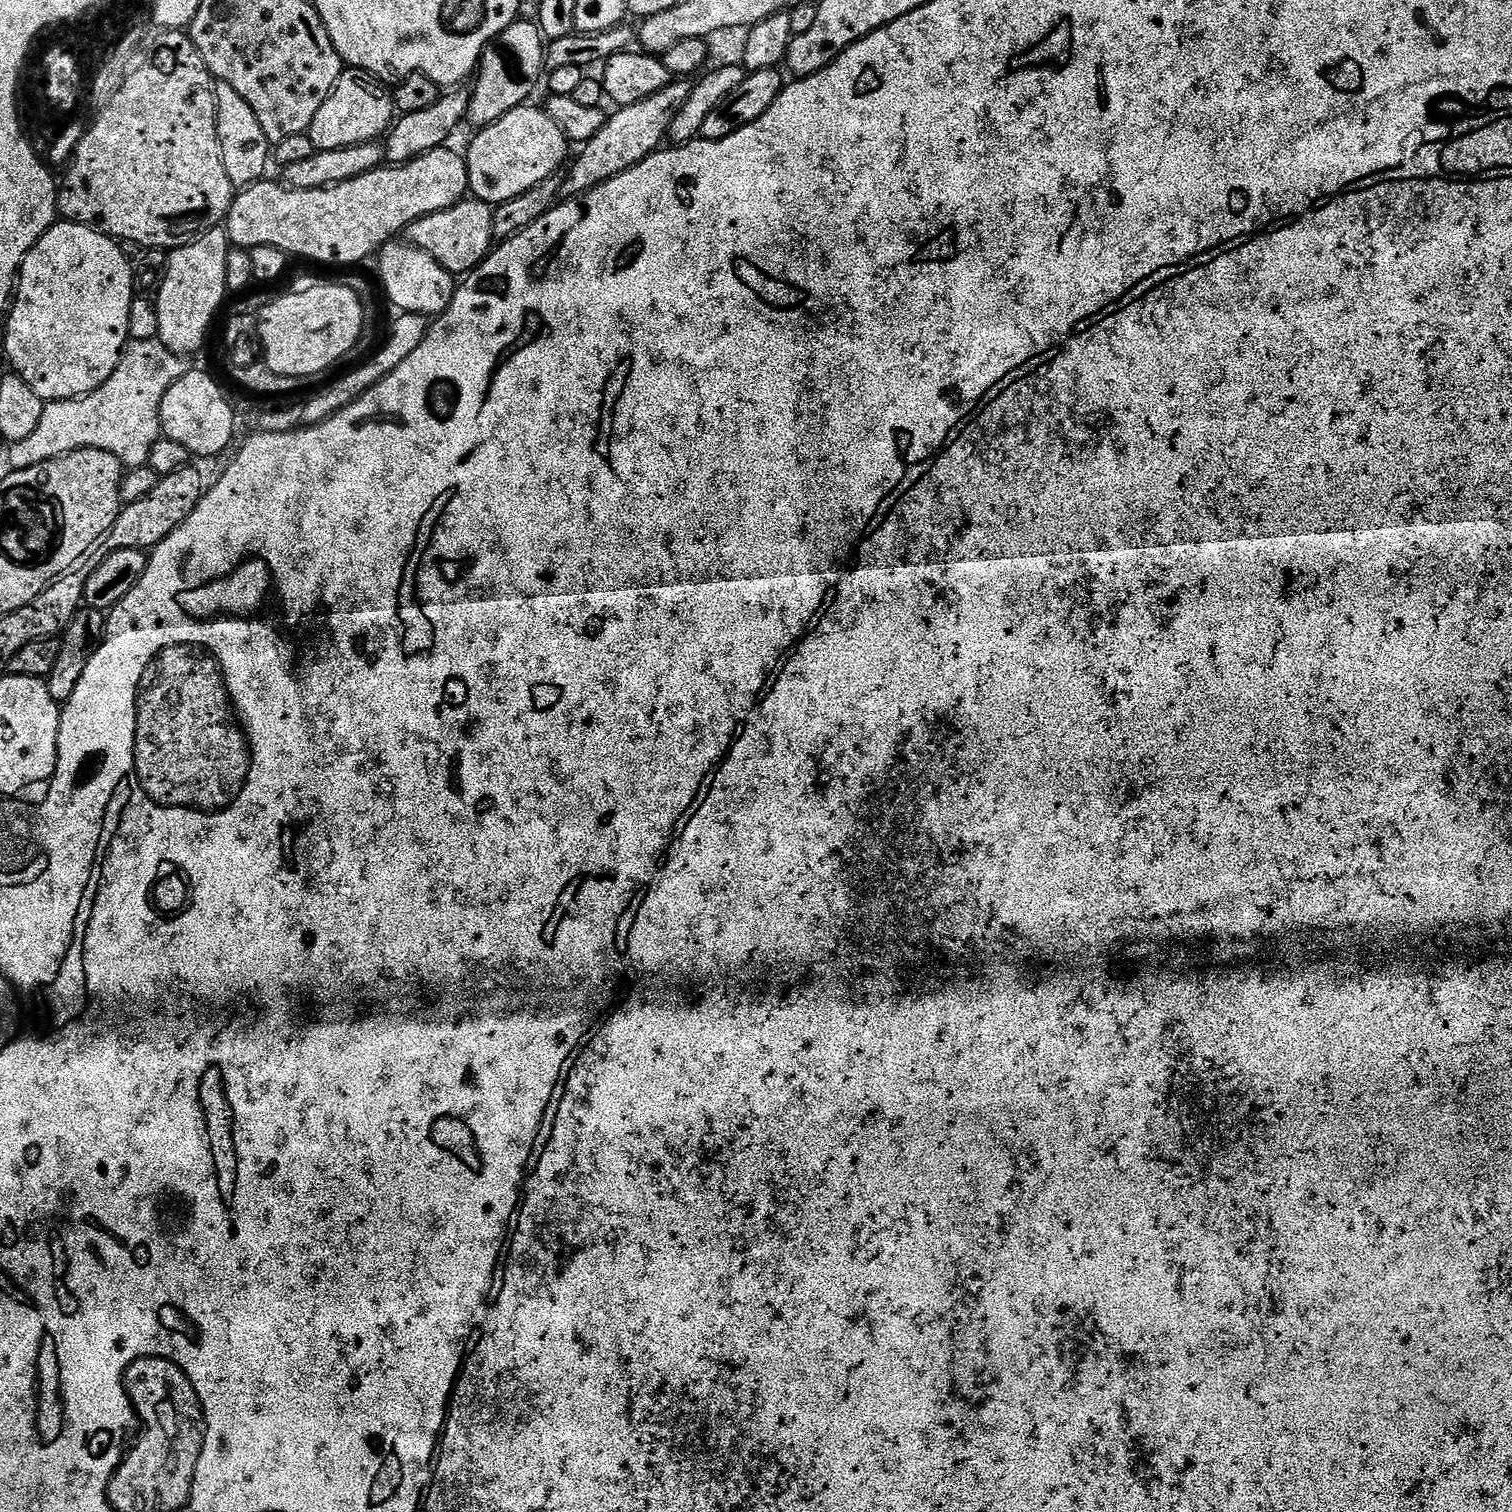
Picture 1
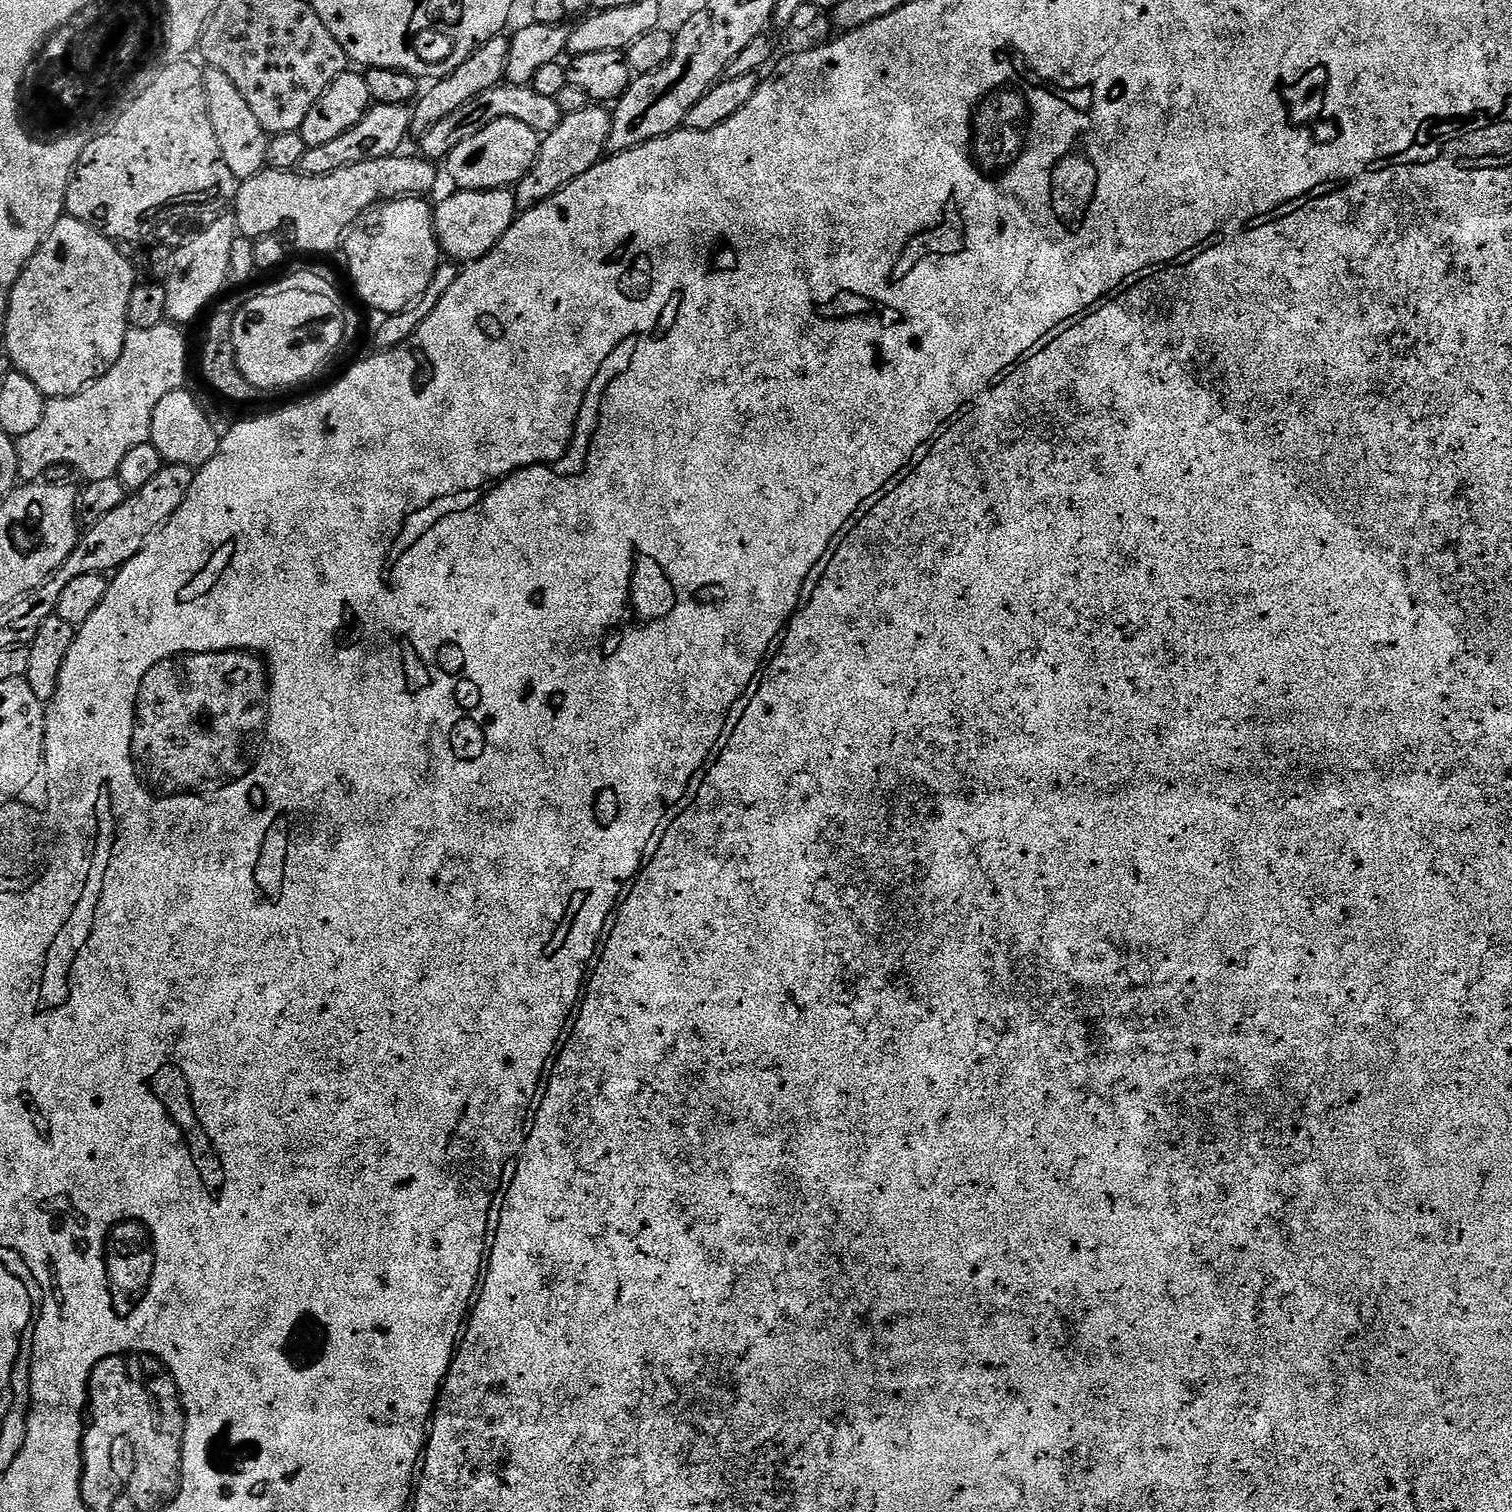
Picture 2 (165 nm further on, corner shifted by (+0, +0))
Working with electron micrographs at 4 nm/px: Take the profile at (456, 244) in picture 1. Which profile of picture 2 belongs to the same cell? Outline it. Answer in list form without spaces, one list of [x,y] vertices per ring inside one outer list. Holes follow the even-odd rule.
[[[483,188],[481,192],[456,190],[453,193],[453,196],[446,197],[440,205],[435,205],[436,243],[440,245],[441,253],[453,261],[481,260],[516,220],[516,193],[508,188]]]

